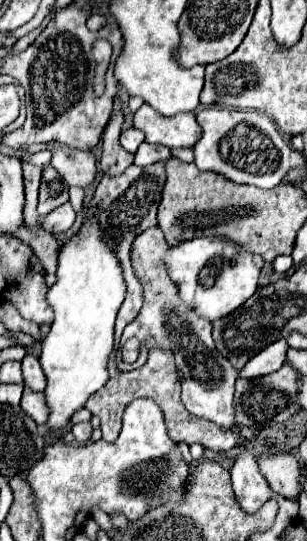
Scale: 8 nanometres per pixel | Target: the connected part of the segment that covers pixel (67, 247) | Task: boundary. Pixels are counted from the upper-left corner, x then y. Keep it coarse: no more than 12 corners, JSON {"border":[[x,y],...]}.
{"border":[[97,211],[59,251],[47,429],[107,383],[127,285]]}

